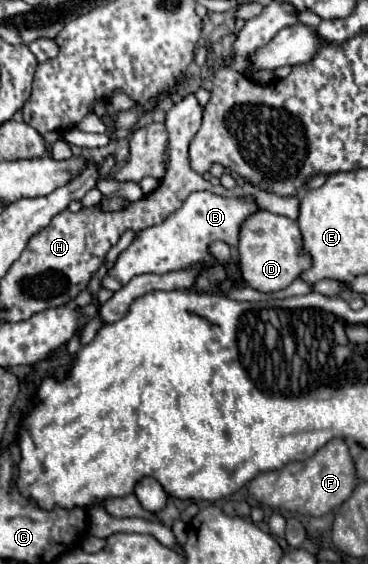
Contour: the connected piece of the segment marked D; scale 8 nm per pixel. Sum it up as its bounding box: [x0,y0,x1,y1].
[238,210,312,292]

